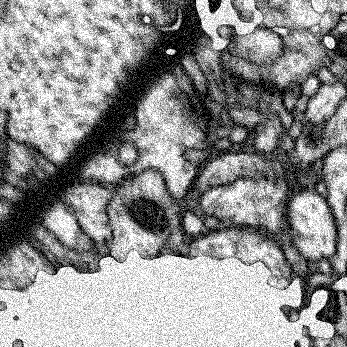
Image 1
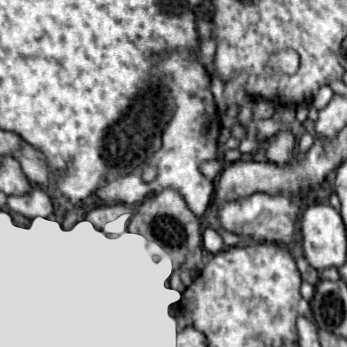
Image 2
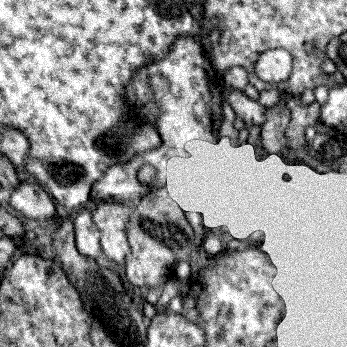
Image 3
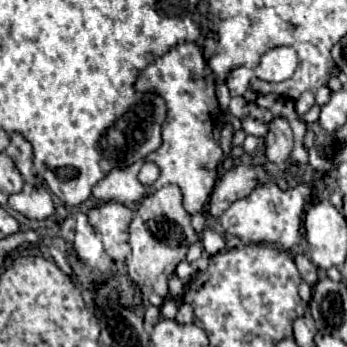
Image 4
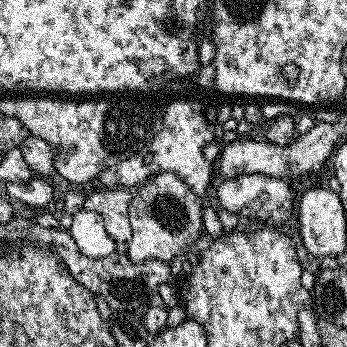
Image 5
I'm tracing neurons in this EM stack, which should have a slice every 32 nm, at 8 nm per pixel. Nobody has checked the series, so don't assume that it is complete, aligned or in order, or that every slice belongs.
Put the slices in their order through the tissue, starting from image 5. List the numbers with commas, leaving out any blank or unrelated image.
5, 2, 1, 4, 3

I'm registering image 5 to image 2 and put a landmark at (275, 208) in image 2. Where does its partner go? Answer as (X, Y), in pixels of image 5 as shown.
(275, 190)

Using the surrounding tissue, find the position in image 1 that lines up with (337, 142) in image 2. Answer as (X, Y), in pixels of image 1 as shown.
(325, 132)

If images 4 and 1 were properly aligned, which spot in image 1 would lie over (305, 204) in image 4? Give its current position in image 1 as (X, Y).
(290, 191)

